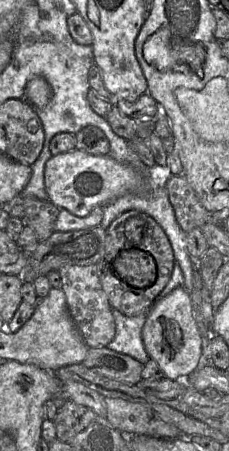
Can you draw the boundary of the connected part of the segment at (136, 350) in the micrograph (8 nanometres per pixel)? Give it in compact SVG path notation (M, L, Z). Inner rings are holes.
M112 308L112 313L116 324L116 333L107 348L129 355L145 365L150 357L144 347L142 330L148 312L129 317Z

